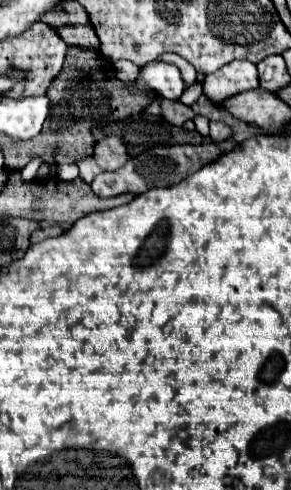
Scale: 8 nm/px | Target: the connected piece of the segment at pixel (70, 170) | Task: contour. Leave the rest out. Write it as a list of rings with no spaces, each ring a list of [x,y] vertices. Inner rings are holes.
[[[57,165],[55,169],[57,169],[59,179],[71,181],[71,179],[77,179],[77,177],[79,177],[79,169],[77,169],[77,165]]]

